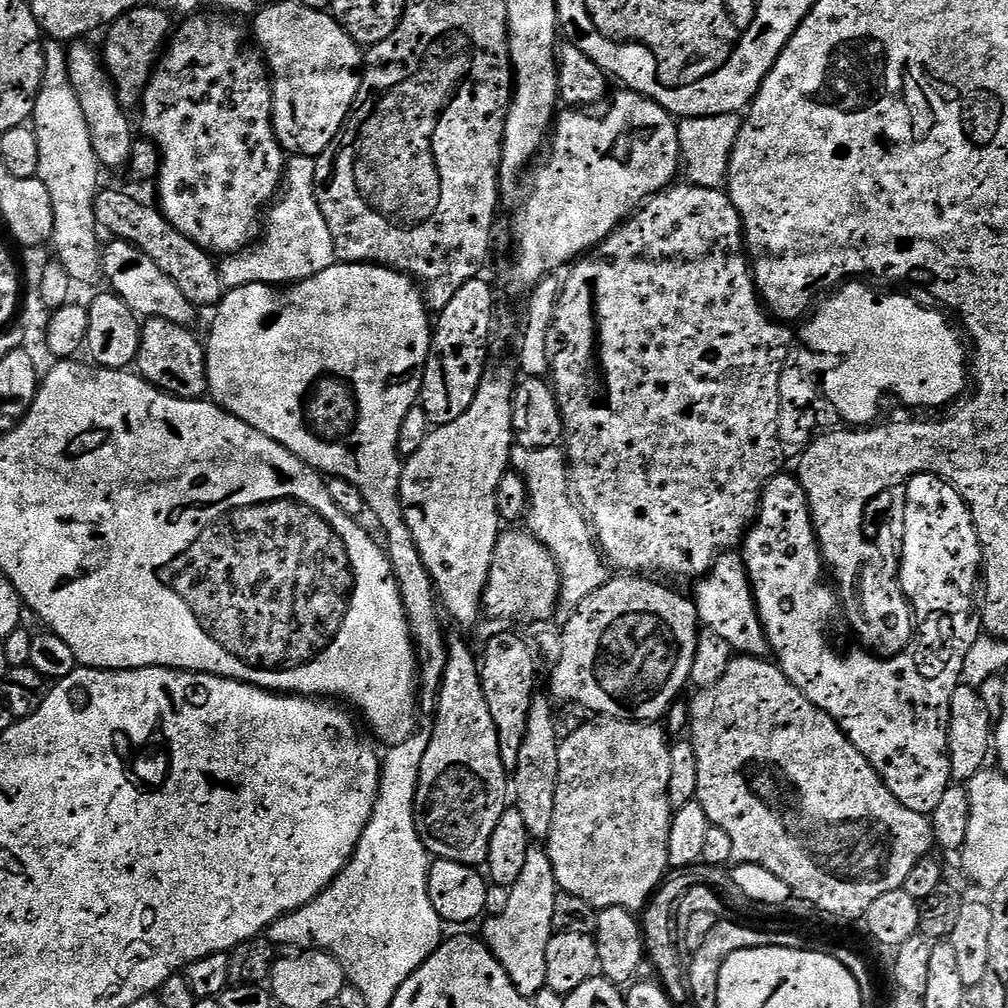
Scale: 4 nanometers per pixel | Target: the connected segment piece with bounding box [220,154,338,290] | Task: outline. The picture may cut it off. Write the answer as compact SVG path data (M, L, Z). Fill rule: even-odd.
M296 154L293 160L291 157L286 166L288 193L286 188L283 195L271 205L262 239L239 254L229 255L225 259L228 261L220 264L220 277L225 289L241 288L247 284L291 286L314 278L337 263L336 243L320 209L316 163L315 159L303 154Z

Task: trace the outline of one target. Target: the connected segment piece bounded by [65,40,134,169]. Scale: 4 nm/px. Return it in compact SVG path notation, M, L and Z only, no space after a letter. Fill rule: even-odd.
M77 41L69 48L68 61L65 67L68 70L69 80L80 100L82 111L86 116L86 122L93 134L94 152L100 159L101 165L105 169L122 169L129 163L131 158L134 136L132 136L132 124L128 121L128 116L124 113L124 108L120 104L118 90L107 69L102 65L102 58L99 51L96 51L85 41Z

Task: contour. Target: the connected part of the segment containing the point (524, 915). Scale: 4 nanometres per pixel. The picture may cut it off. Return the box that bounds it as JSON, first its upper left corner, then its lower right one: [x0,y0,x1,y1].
[482,846,558,998]

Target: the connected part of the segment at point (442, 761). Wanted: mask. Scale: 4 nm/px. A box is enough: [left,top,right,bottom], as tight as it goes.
[416,631,510,866]

